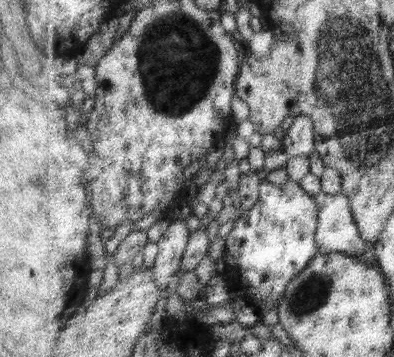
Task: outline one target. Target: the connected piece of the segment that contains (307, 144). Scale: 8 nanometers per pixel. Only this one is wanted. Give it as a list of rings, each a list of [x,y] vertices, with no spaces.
[[[295,116],[287,133],[282,138],[283,150],[295,158],[316,152],[317,132],[310,116]]]

